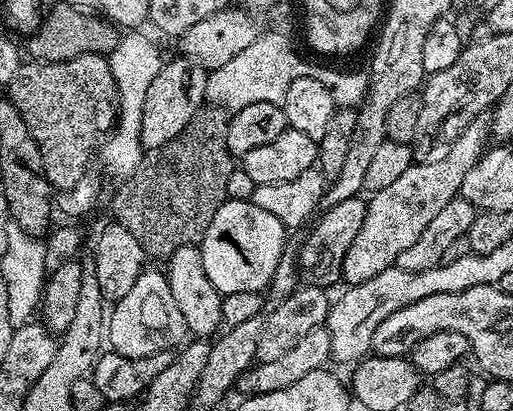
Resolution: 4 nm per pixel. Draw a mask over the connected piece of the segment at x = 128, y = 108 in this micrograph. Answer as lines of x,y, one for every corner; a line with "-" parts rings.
130,31
121,36
114,51
108,54
111,63
111,74
114,76
116,90
119,93
116,124
107,141
101,146
100,160
112,171
126,175
137,168
144,158
144,148
141,143
142,110
146,93
155,75
164,62
163,55
155,43
144,31

